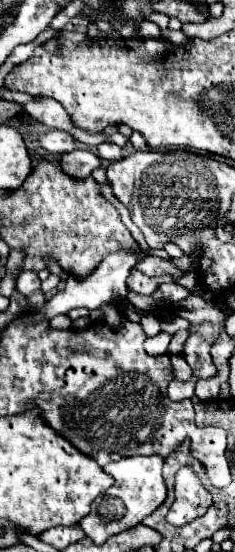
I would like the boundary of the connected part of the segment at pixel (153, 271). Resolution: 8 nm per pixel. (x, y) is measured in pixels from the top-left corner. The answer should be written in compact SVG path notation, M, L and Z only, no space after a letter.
M147 255L147 257L141 257L139 259L139 265L135 265L137 271L141 271L143 275L149 275L149 277L155 277L155 275L163 275L163 273L171 273L171 275L181 275L181 269L173 267L169 261L161 259L161 257L153 257L153 255Z

